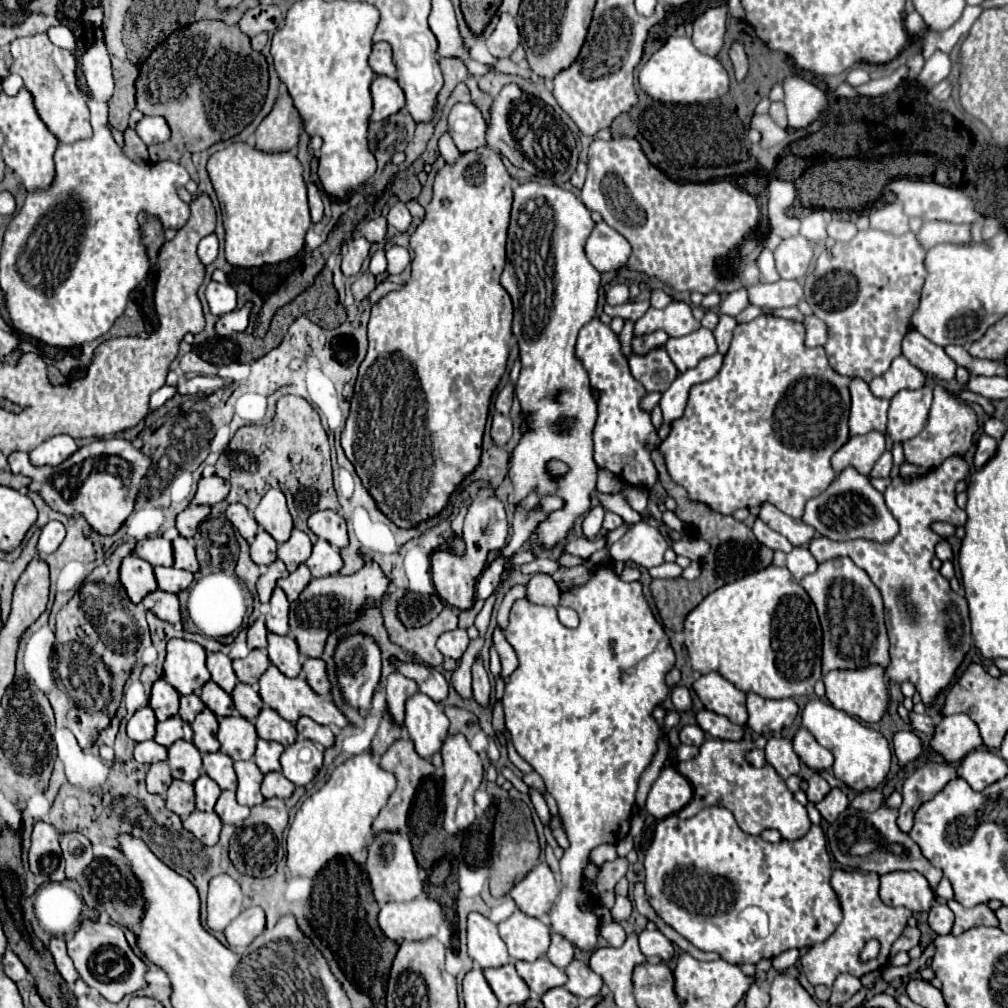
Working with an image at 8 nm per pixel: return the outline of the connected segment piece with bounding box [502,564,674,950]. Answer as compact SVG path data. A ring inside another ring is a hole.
M600 564L584 586L562 594L560 606L568 606L578 612L578 628L572 630L562 626L556 616L556 608L530 604L526 598L514 602L510 610L510 624L506 628L506 640L514 648L520 666L512 672L502 702L506 728L512 734L512 742L518 754L542 776L546 790L556 798L560 818L570 840L570 848L560 860L562 888L550 912L550 928L568 938L574 946L594 950L598 918L592 912L582 912L578 908L580 898L590 898L580 886L582 868L588 862L588 850L604 842L616 844L630 830L638 778L652 762L660 734L658 724L652 718L652 710L668 694L664 678L674 666L674 652L664 628L656 622L648 602L642 596L640 582L622 582L610 564ZM626 764L638 766L638 774L616 774L616 770Z

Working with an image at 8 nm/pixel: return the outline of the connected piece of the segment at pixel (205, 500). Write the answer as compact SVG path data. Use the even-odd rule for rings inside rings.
M210 476L210 478L200 478L198 482L198 490L194 496L194 504L208 504L214 506L222 500L226 500L230 492L230 482L226 482L220 476Z

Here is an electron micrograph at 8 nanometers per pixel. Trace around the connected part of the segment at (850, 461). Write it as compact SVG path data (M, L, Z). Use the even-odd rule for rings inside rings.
M868 432L864 436L852 436L834 456L832 456L832 468L836 474L840 474L844 468L856 468L860 474L868 476L874 462L880 458L880 454L886 450L884 436L880 432Z

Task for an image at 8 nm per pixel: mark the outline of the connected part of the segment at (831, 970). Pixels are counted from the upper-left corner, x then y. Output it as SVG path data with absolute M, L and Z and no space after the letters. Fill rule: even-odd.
M834 870L832 874L832 888L840 900L840 906L844 910L844 918L840 922L840 926L836 928L836 932L812 946L802 958L802 972L806 974L808 982L812 986L818 986L818 984L824 984L824 986L832 986L834 980L848 972L852 976L864 976L868 972L874 972L878 968L882 968L886 962L888 962L888 956L890 956L890 948L892 944L896 942L896 938L902 934L904 926L906 926L906 920L912 916L912 912L904 906L898 906L898 908L892 908L892 906L886 906L880 896L878 896L878 874L872 874L872 872L860 872L860 870ZM868 940L878 940L880 942L880 954L874 958L874 960L868 960L868 962L860 962L858 960L858 954L862 952L862 948L866 946Z

